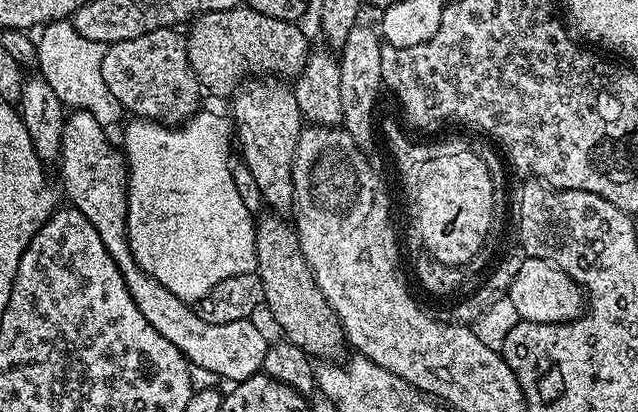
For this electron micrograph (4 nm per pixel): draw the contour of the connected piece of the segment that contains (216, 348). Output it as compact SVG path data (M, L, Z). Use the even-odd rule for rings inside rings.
M72 110L69 118L63 125L63 149L61 152L61 164L63 163L63 187L67 190L67 195L74 206L80 208L84 217L95 225L97 233L105 241L113 261L121 269L125 277L125 285L131 288L131 296L141 309L141 317L169 341L169 345L177 345L177 349L186 357L188 364L200 367L203 371L208 371L211 375L220 375L223 379L231 379L232 384L237 384L243 379L248 379L260 374L263 370L265 353L269 346L269 339L263 336L261 328L251 319L241 321L229 321L229 325L209 325L197 317L194 306L169 293L165 285L161 285L153 277L149 277L137 265L137 261L131 252L131 246L127 240L127 208L125 200L127 198L127 160L118 146L111 147L107 140L108 132L87 111Z

